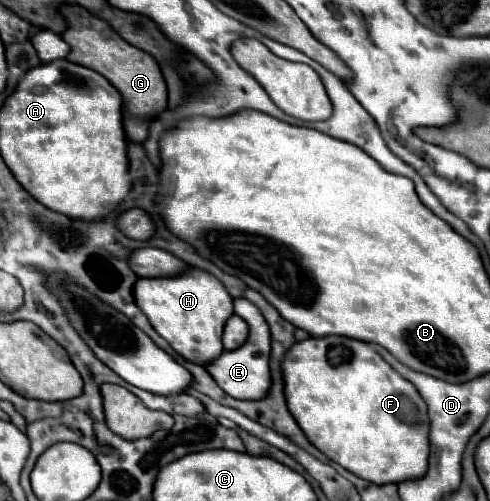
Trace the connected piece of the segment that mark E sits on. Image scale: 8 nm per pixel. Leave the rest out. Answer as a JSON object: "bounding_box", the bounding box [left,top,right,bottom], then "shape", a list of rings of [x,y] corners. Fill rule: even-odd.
{"bounding_box":[206,297,270,399],"shape":[[[242,297],[234,299],[234,313],[244,317],[244,321],[250,327],[248,343],[244,343],[244,347],[238,347],[236,351],[222,351],[220,357],[216,357],[212,363],[206,363],[206,369],[216,379],[218,387],[224,389],[230,397],[234,397],[234,399],[260,399],[266,395],[264,391],[268,391],[268,387],[270,387],[270,369],[268,369],[270,331],[268,331],[268,323],[264,321],[264,317],[256,305],[252,305],[248,299],[242,299]]]}

